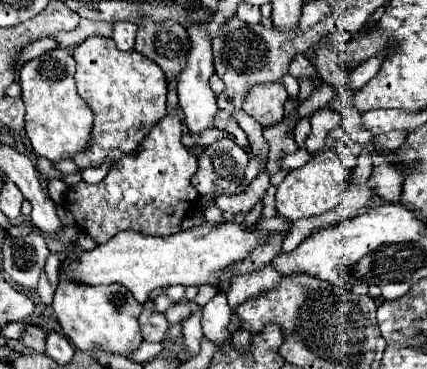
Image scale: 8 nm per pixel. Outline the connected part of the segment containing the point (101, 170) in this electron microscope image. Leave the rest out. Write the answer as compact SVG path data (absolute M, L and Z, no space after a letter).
M106 162L106 164L98 166L98 168L86 168L86 170L82 170L82 178L86 182L90 182L90 184L96 184L108 174L108 170L110 170L110 162Z

